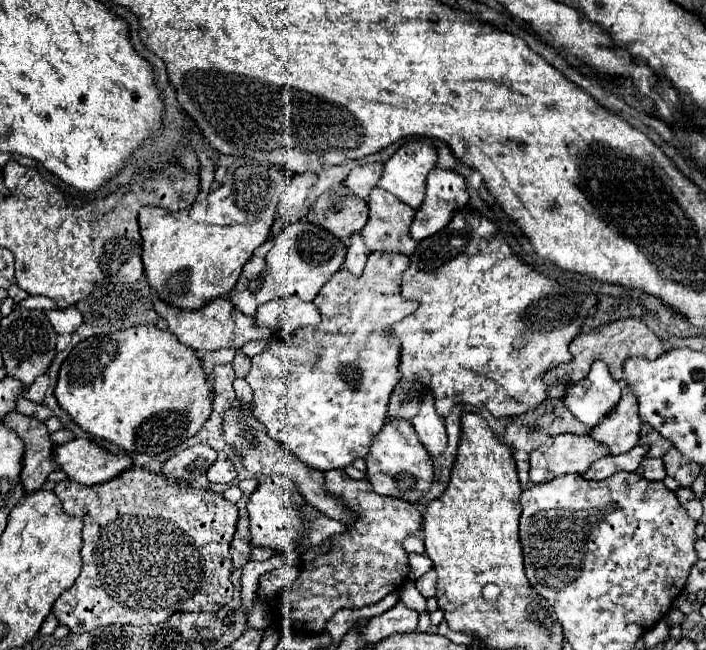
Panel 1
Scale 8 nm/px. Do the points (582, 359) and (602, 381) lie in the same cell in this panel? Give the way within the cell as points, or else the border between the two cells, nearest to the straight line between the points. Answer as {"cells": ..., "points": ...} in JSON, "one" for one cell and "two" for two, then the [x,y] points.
{"cells":"two","points":[[568,385],[582,380],[589,373],[593,362],[597,360],[603,361],[609,367],[611,376],[615,380],[621,381]]}

